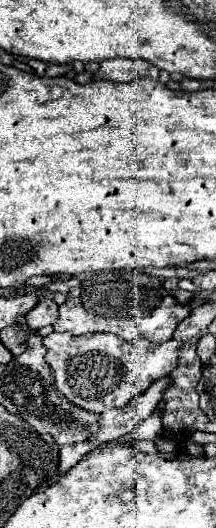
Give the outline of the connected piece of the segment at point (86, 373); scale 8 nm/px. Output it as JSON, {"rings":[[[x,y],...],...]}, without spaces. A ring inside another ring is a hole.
{"rings":[[[52,332],[42,338],[46,346],[46,362],[54,370],[56,388],[76,406],[100,412],[122,408],[134,396],[142,394],[154,380],[168,376],[178,364],[180,340],[154,344],[148,340],[128,342],[116,334],[84,334],[74,336],[68,332]]]}

